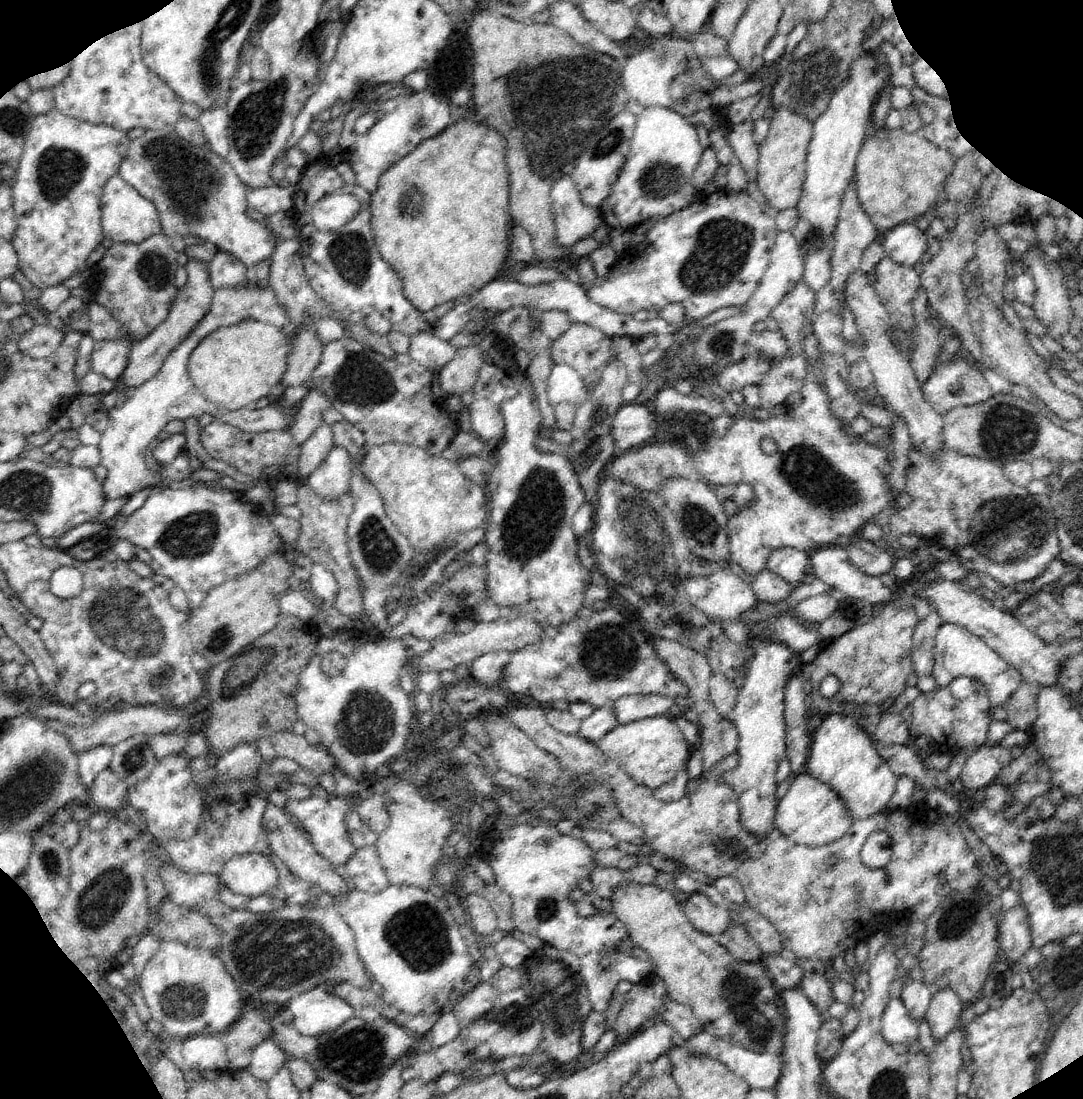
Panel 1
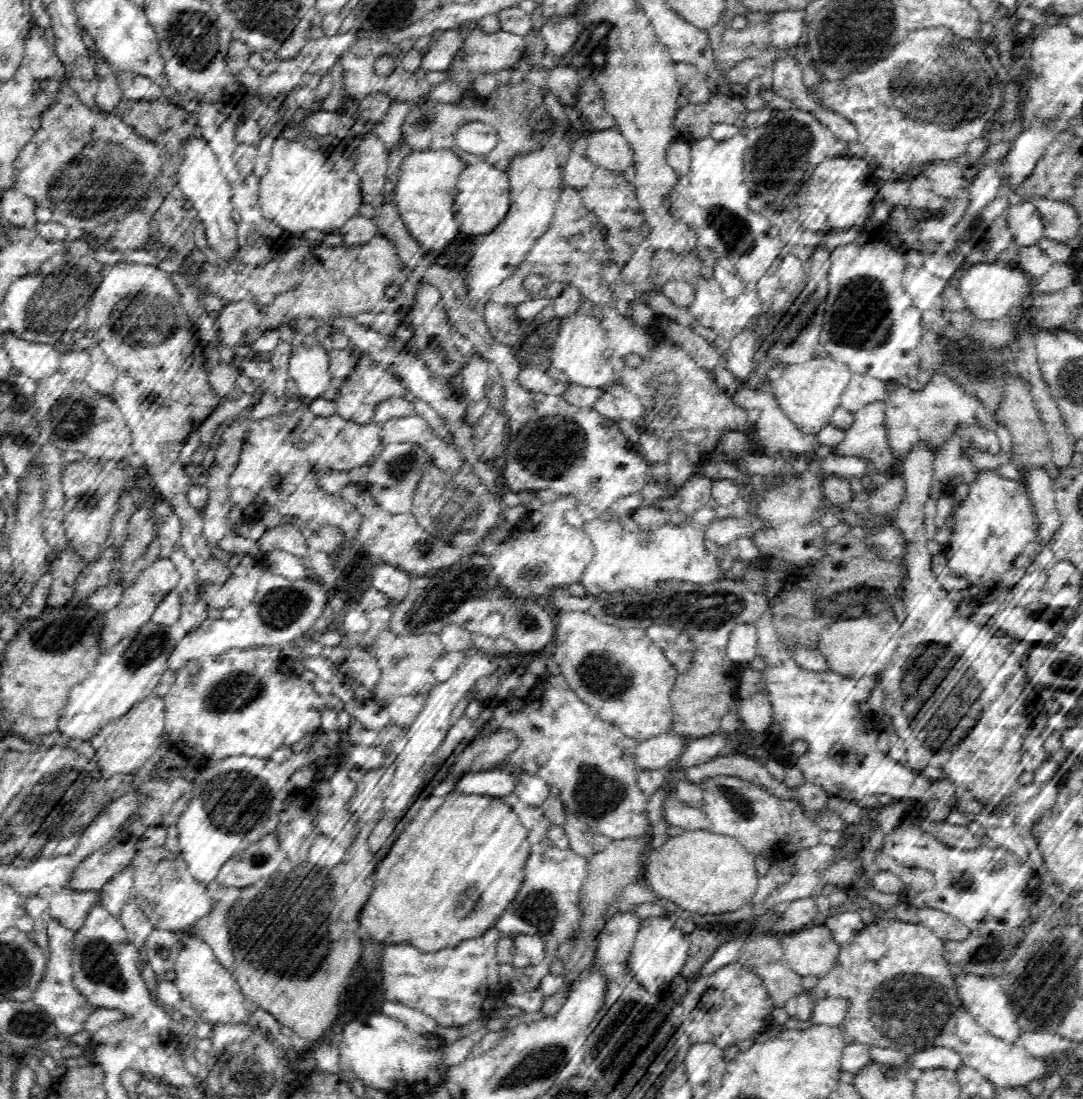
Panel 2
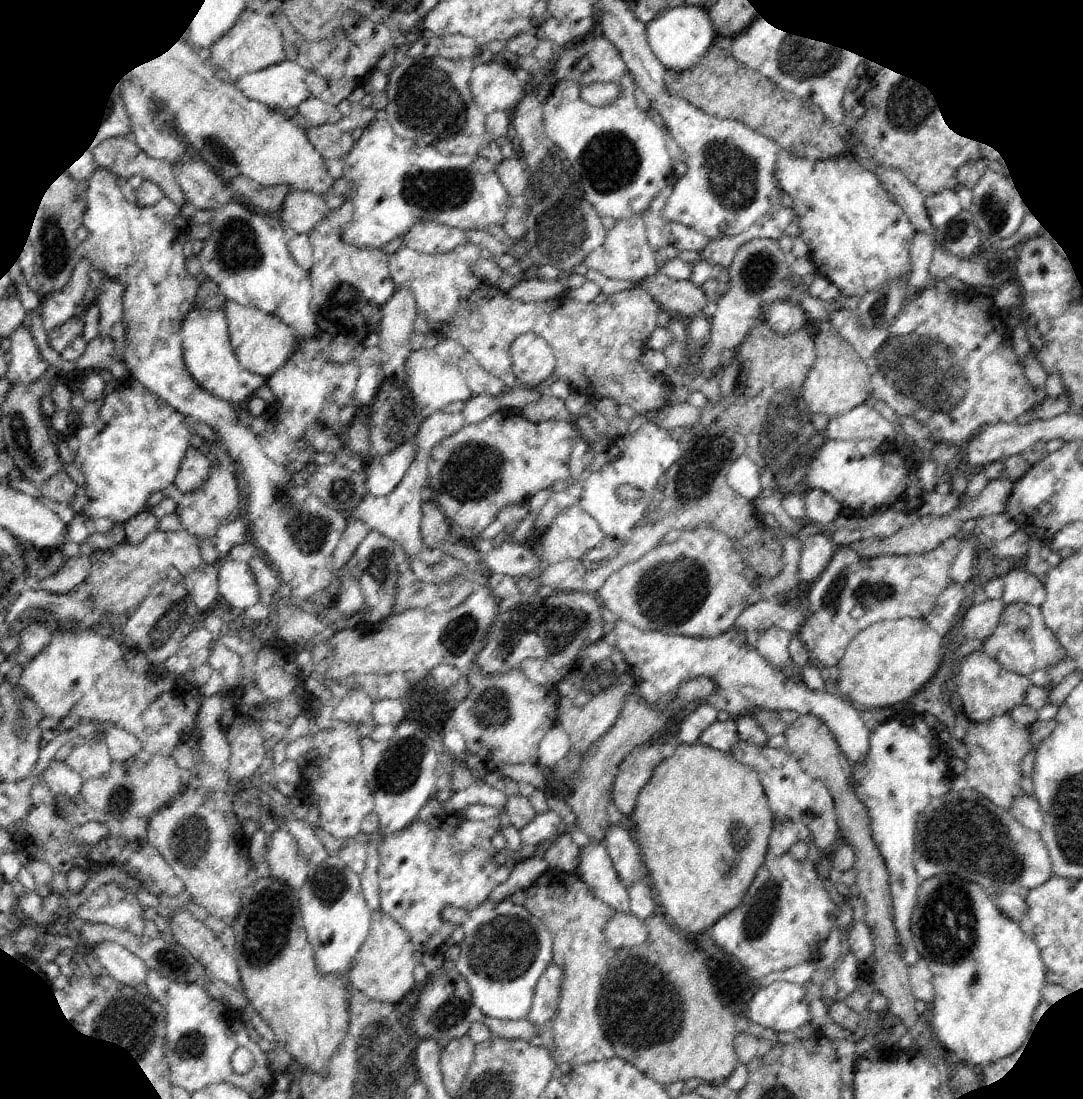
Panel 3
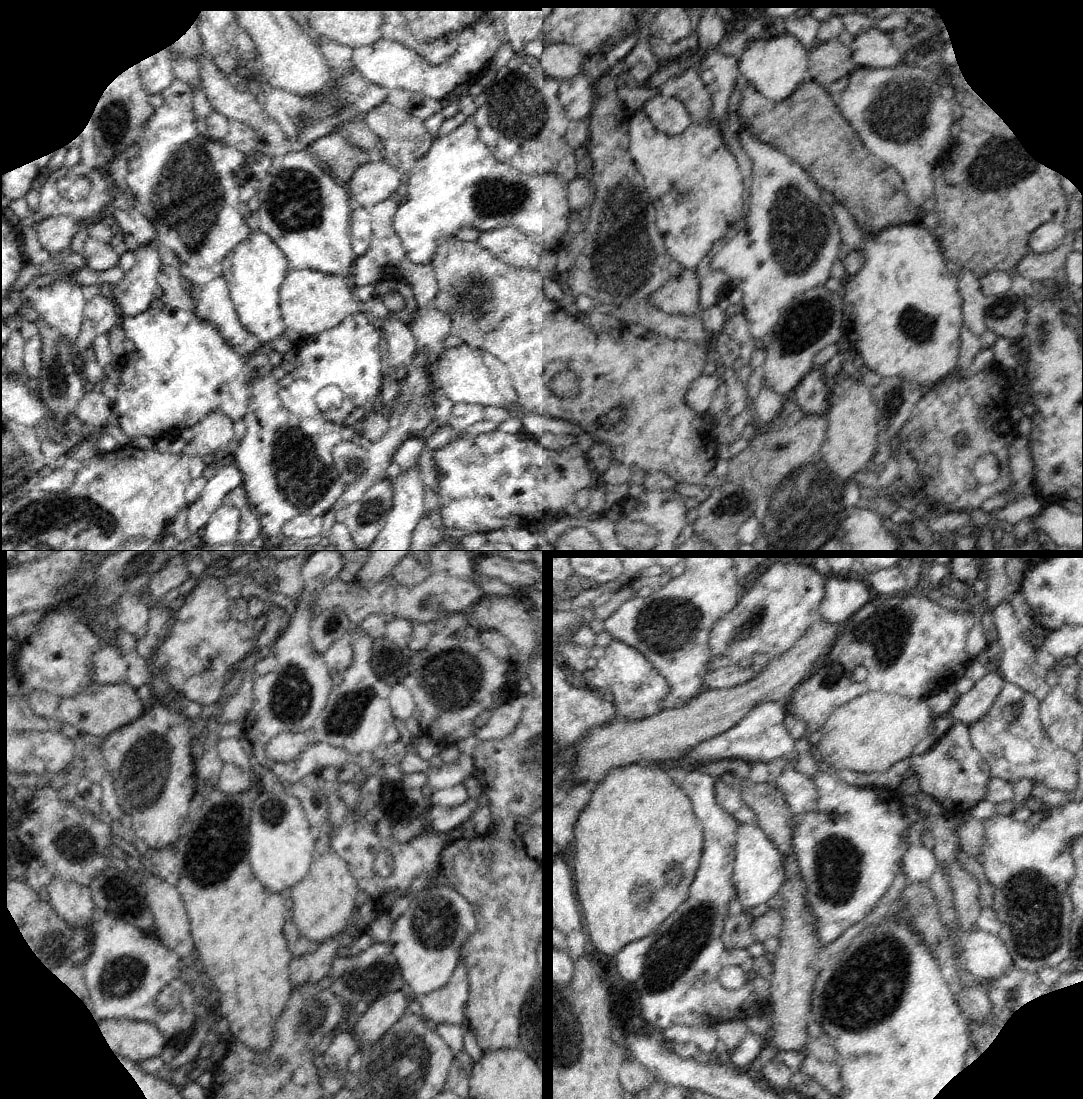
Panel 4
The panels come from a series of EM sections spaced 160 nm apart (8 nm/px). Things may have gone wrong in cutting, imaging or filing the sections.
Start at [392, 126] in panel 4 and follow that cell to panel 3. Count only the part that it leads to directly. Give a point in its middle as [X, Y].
[335, 142]

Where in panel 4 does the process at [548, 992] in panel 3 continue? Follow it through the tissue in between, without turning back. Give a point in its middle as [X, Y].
[449, 1004]

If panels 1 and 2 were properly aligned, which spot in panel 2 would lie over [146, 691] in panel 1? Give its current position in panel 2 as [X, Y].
[962, 630]

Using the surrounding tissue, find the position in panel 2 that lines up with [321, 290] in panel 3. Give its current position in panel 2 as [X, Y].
[569, 210]

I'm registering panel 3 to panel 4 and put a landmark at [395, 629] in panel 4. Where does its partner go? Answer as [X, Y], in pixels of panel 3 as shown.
[430, 670]

